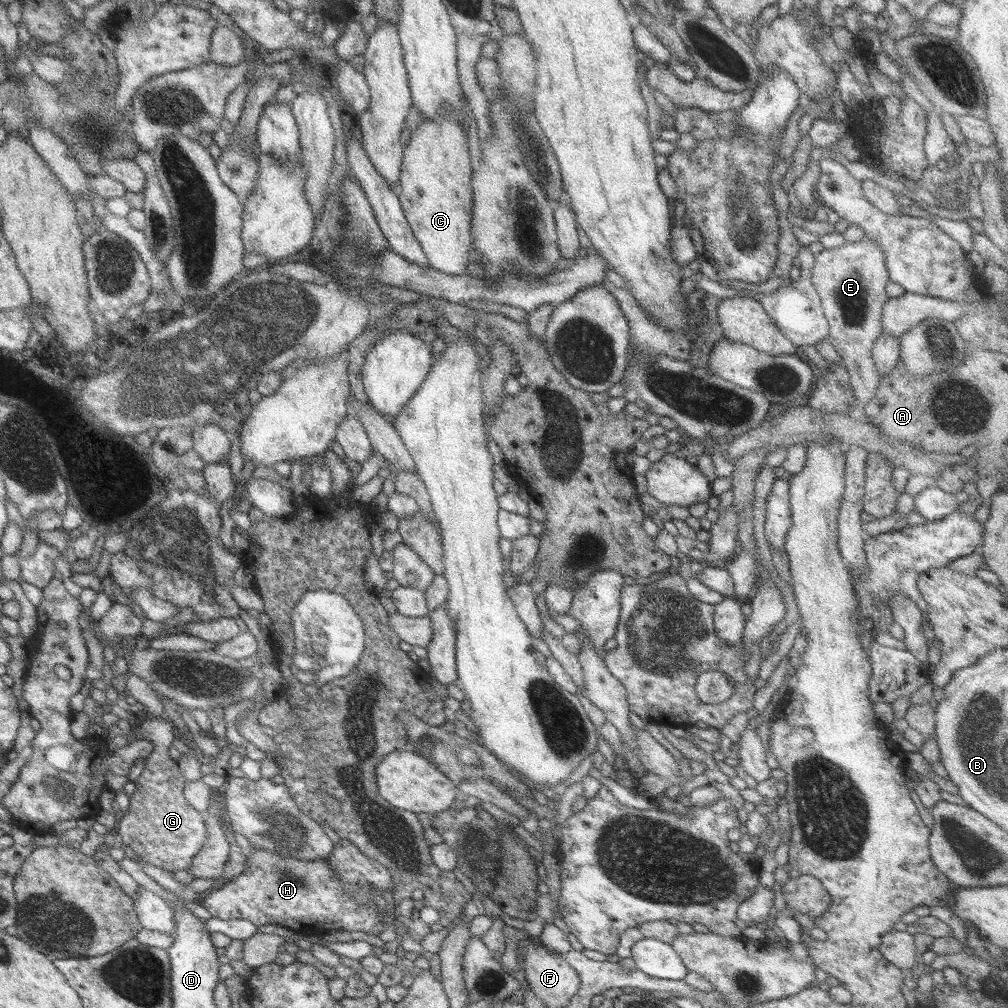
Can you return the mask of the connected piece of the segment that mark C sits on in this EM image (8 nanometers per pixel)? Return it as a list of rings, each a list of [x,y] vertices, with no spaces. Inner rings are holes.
[[[439,113],[433,120],[425,119],[410,132],[409,142],[403,146],[398,176],[398,202],[410,232],[417,240],[427,265],[449,276],[465,275],[467,253],[472,250],[470,240],[471,169],[465,131],[461,121],[449,113]]]

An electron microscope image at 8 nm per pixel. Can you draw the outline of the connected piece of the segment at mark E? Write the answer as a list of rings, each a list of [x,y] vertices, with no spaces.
[[[864,237],[857,243],[845,241],[842,246],[823,249],[814,256],[810,272],[811,283],[827,321],[825,339],[841,359],[852,396],[864,405],[871,400],[880,379],[872,364],[871,350],[874,340],[881,335],[880,316],[882,306],[888,300],[884,292],[888,277],[882,254]]]

